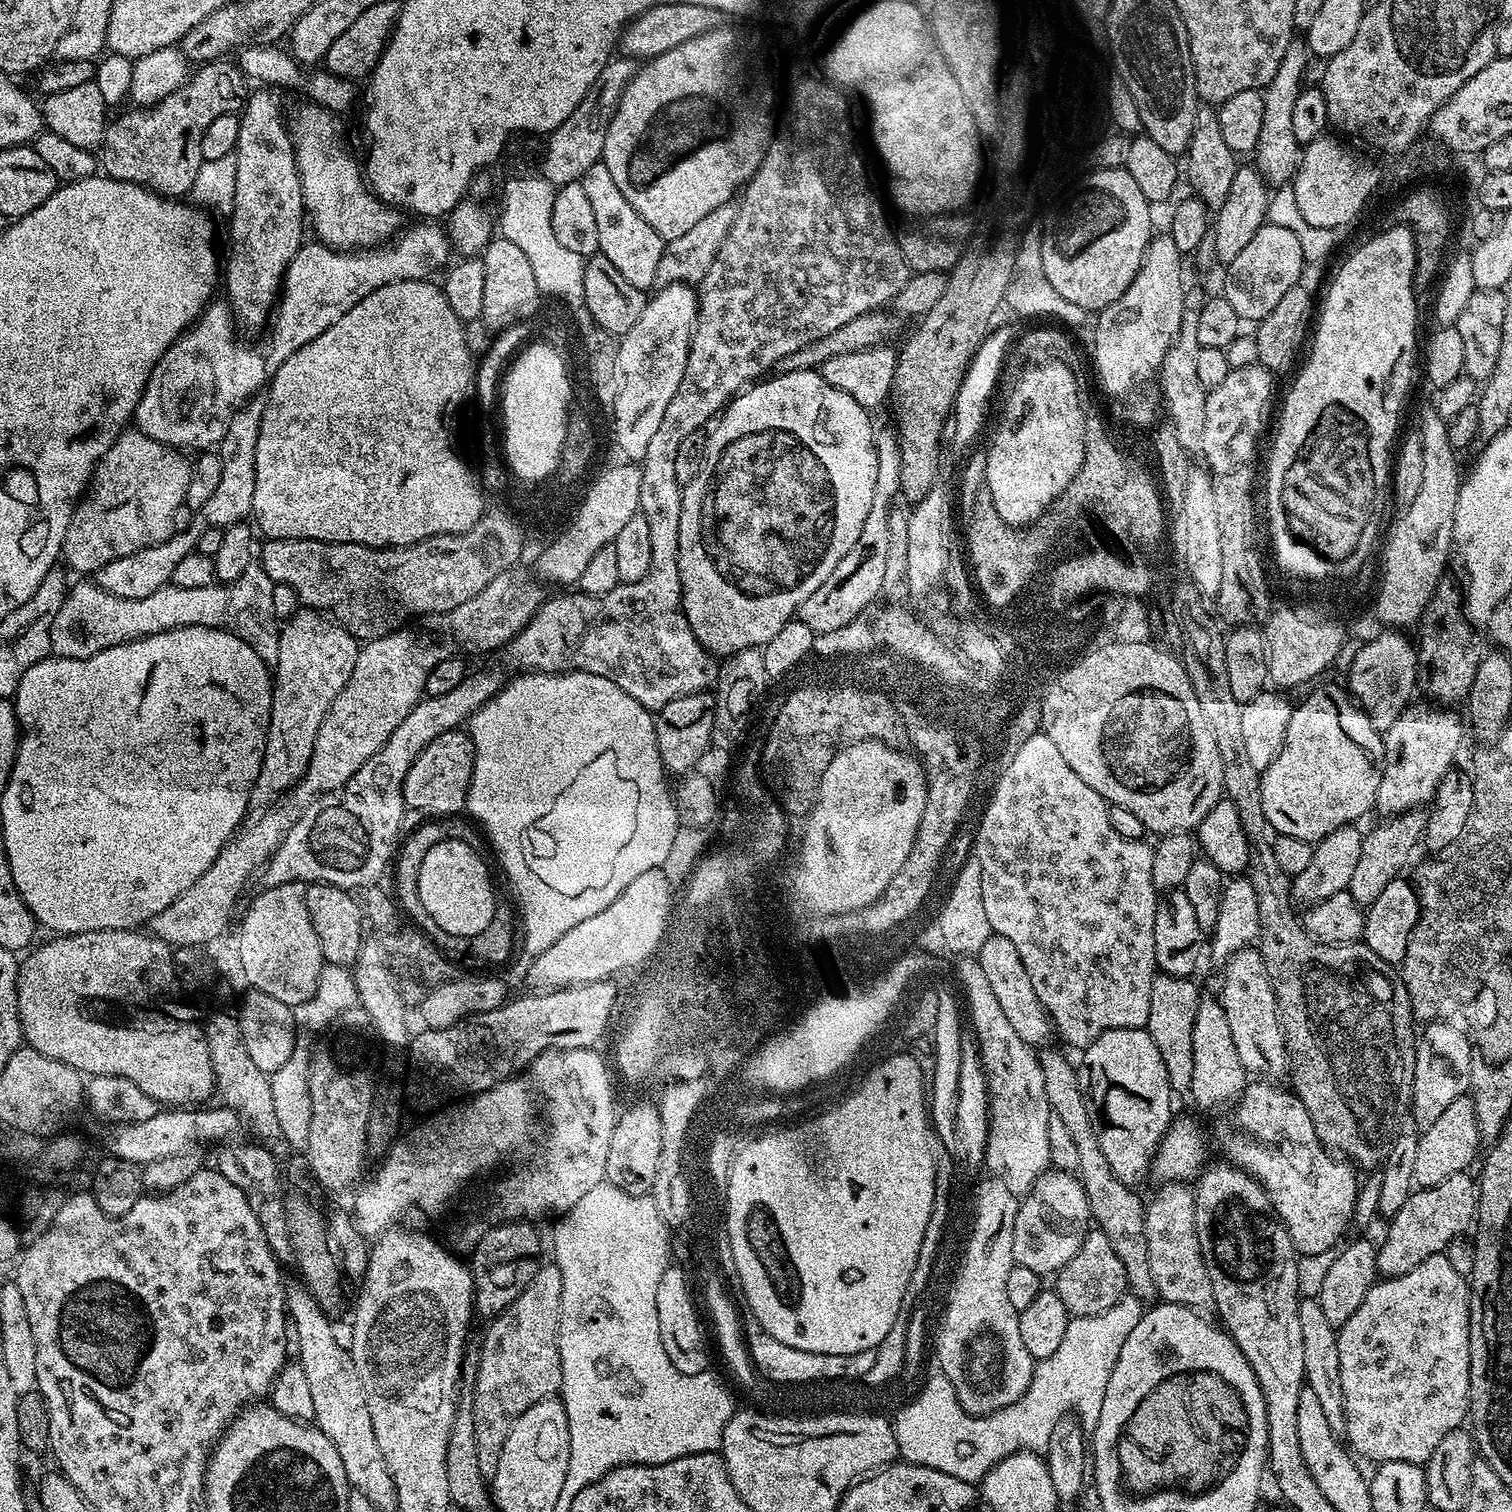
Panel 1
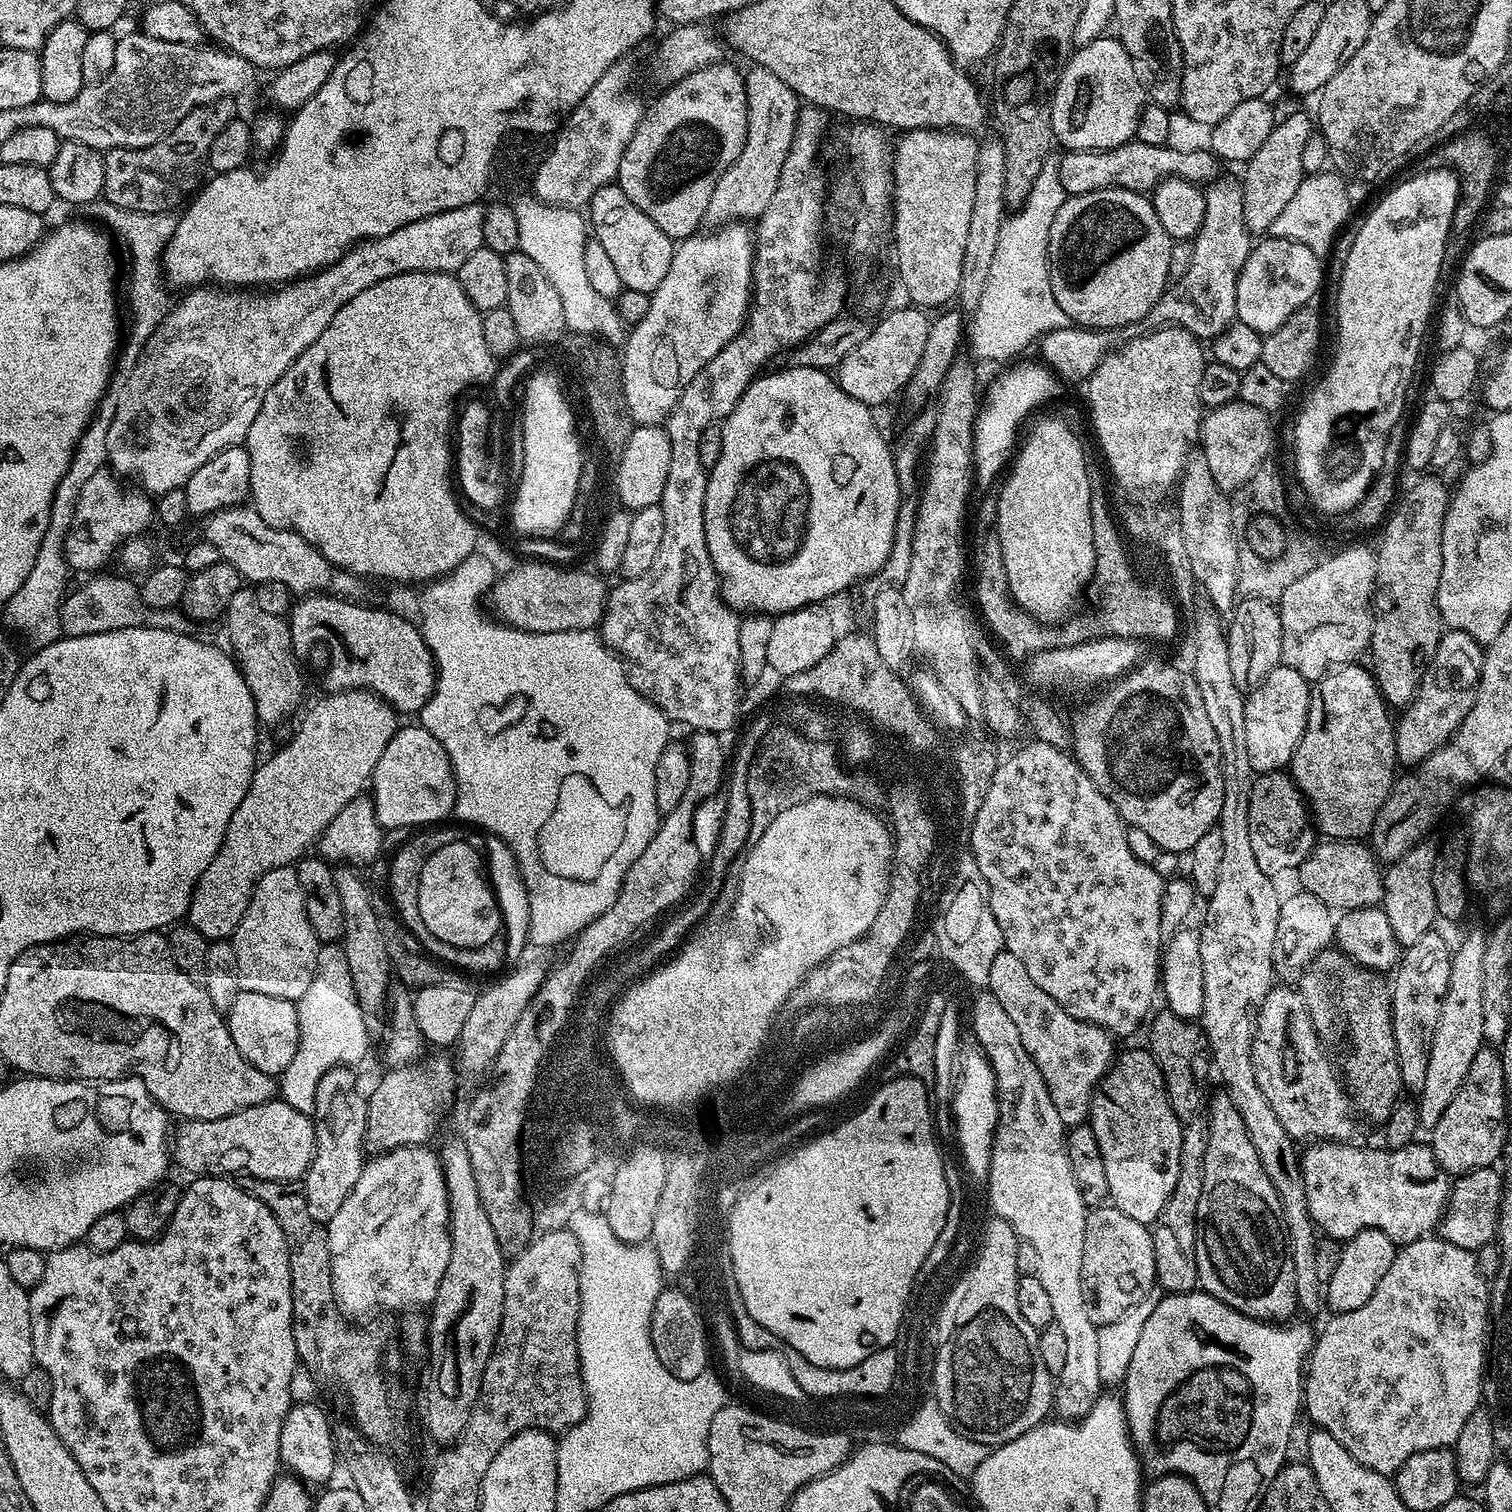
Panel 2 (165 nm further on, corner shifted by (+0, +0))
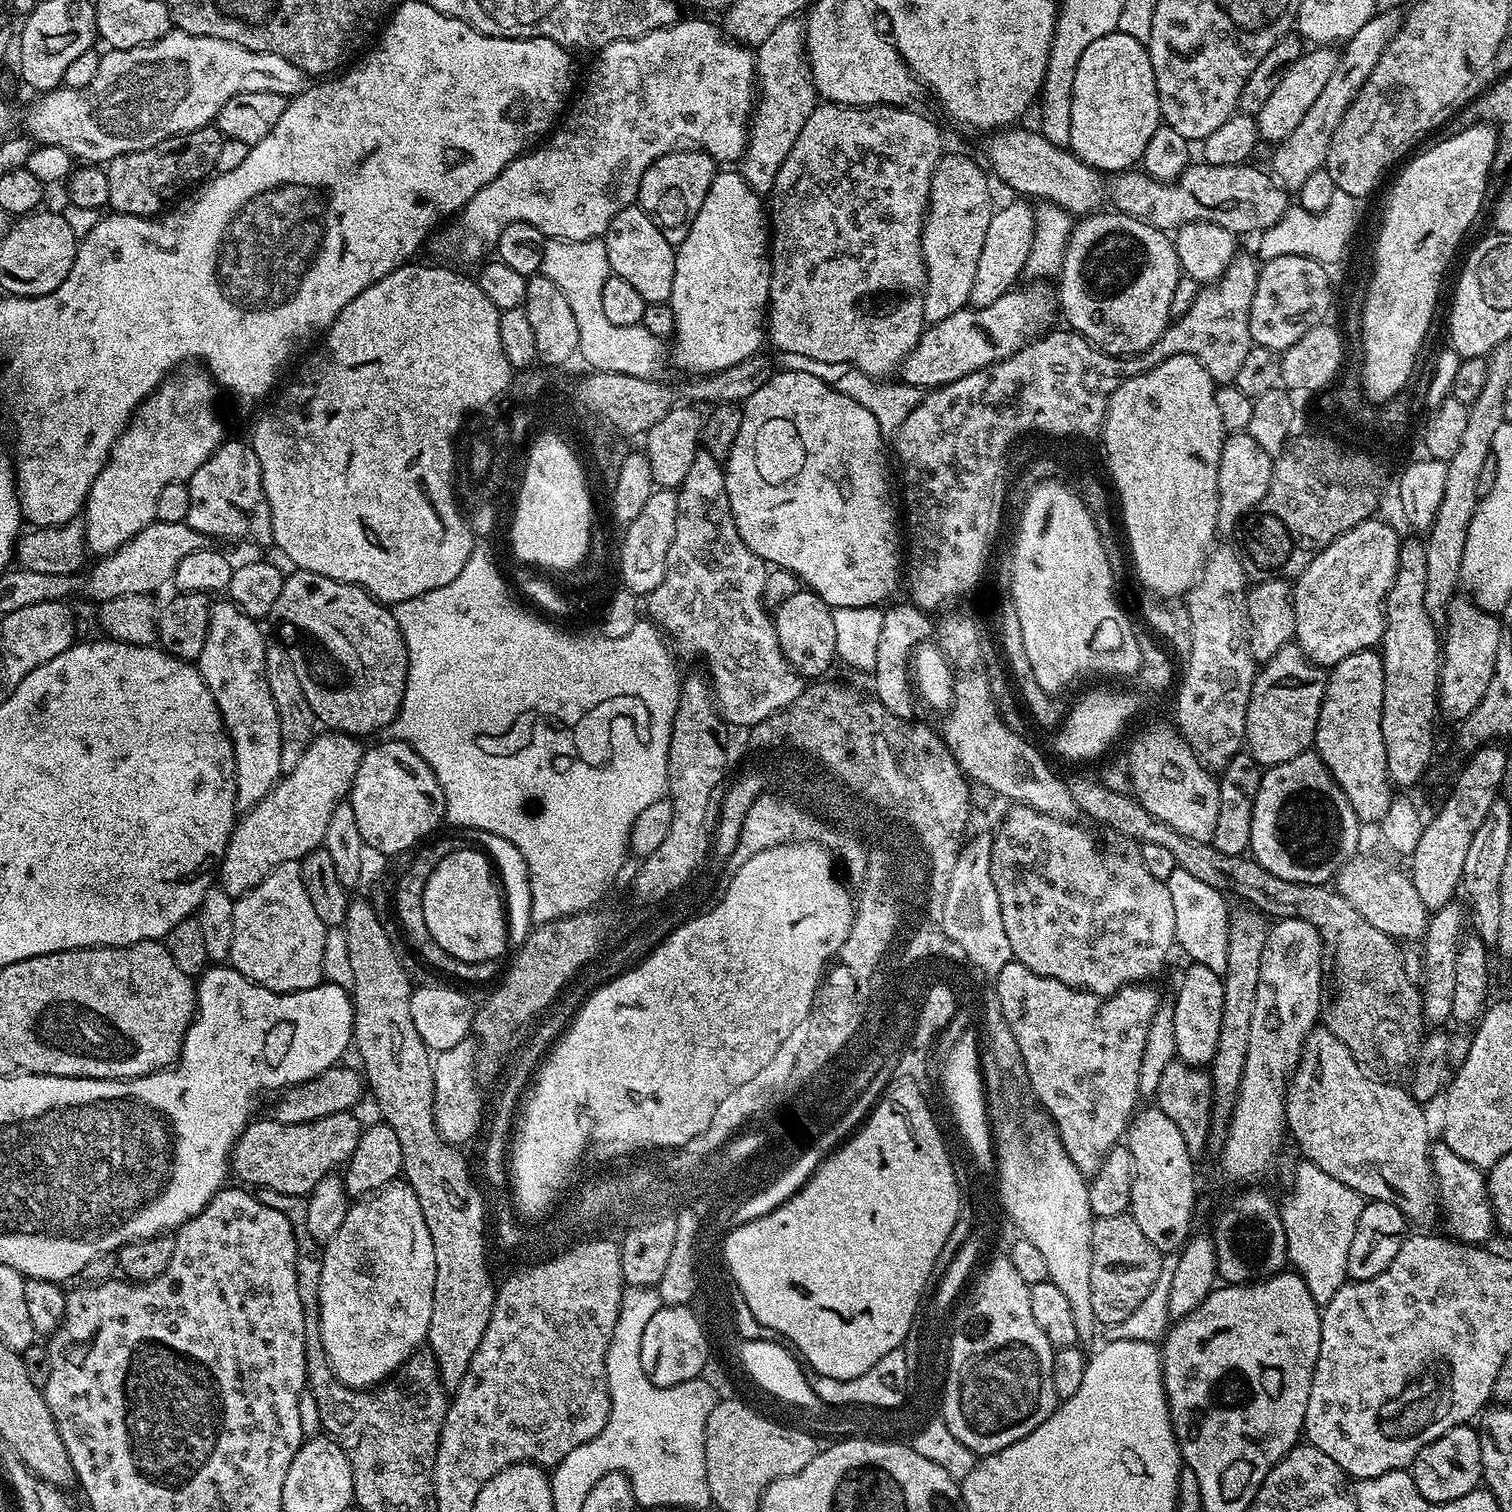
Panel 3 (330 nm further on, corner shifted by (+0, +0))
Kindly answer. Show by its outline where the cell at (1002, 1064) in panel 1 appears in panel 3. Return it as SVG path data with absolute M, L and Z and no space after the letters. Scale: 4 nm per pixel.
M1039 1126L1031 1134L1022 1134L1019 1138L1004 1141L1003 1153L1003 1194L1007 1201L1008 1219L1016 1223L1017 1233L1029 1240L1038 1248L1046 1261L1047 1279L1062 1290L1070 1302L1070 1310L1074 1314L1074 1327L1078 1330L1081 1341L1088 1340L1098 1331L1094 1306L1090 1306L1090 1262L1092 1261L1092 1221L1088 1197L1088 1180L1078 1166L1070 1164L1060 1148L1059 1133L1046 1126Z

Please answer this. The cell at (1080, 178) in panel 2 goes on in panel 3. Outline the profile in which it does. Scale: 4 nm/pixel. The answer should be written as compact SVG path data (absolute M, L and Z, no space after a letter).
M1203 162L1189 163L1188 169L1174 181L1165 182L1162 180L1155 180L1154 177L1148 175L1143 170L1129 170L1127 172L1118 172L1109 175L1106 180L1106 196L1110 201L1111 207L1118 212L1127 212L1128 215L1138 218L1142 222L1146 222L1150 226L1161 230L1175 230L1182 224L1193 224L1195 220L1201 220L1202 222L1210 222L1211 224L1217 224L1222 226L1226 230L1230 230L1233 234L1241 234L1240 232L1253 232L1253 234L1259 233L1265 228L1274 226L1284 216L1284 213L1288 211L1290 207L1290 201L1288 201L1289 193L1285 191L1283 187L1267 171L1265 173L1260 168L1252 168L1251 163L1247 164L1235 164L1234 166L1214 166L1213 164L1205 164Z

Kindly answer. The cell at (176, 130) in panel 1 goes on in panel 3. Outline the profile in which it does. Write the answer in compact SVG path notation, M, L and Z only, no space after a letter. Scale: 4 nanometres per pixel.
M207 126L171 136L146 150L115 156L106 164L110 182L108 208L121 216L152 218L163 213L177 197L191 189L191 184L199 185L213 175L224 141L225 137L214 126Z

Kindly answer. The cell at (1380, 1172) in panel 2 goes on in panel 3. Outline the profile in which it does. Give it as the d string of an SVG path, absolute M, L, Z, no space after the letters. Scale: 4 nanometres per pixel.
M1443 1142L1431 1145L1432 1174L1438 1189L1438 1204L1442 1209L1442 1216L1448 1219L1448 1228L1457 1241L1473 1246L1485 1243L1491 1232L1494 1232L1492 1218L1492 1203L1488 1201L1488 1182L1485 1173L1474 1167L1466 1158L1458 1158L1450 1146Z

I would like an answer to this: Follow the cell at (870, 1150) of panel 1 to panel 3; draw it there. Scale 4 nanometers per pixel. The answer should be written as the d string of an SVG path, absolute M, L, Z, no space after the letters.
M893 1079L854 1134L849 1135L831 1155L820 1161L820 1167L789 1200L757 1220L746 1223L748 1229L735 1232L732 1239L729 1239L730 1251L724 1255L723 1264L741 1291L742 1298L746 1300L751 1319L757 1320L761 1329L780 1333L798 1353L799 1359L820 1376L839 1380L858 1378L866 1374L866 1370L870 1370L870 1366L874 1366L878 1358L883 1358L885 1354L890 1354L890 1350L903 1345L913 1315L922 1308L922 1301L926 1296L924 1287L927 1286L928 1279L933 1279L934 1262L938 1254L942 1254L942 1246L946 1246L946 1238L950 1238L950 1230L954 1230L954 1222L960 1216L960 1184L955 1178L949 1145L928 1109L928 1100L922 1089L924 1088L913 1080Z

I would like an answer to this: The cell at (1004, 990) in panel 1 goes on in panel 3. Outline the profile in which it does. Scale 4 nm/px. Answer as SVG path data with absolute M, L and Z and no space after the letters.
M1015 962L1002 966L994 983L1002 1014L1010 1030L1014 1030L1015 1040L1020 1041L1024 1070L1051 1111L1060 1140L1067 1141L1067 1151L1072 1152L1074 1166L1078 1166L1085 1177L1095 1176L1104 1164L1104 1155L1125 1135L1137 1107L1142 1052L1152 1015L1162 1001L1161 994L1151 988L1151 983L1141 982L1128 984L1113 996L1096 996L1082 988L1066 986L1054 978L1034 974L1034 970Z

